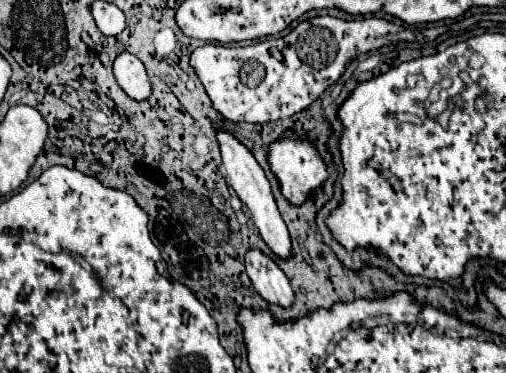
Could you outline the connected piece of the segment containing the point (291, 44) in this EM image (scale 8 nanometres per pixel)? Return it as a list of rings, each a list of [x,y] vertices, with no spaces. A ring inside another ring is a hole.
[[[319,16],[301,22],[297,28],[293,28],[287,36],[263,40],[251,46],[221,46],[221,44],[205,44],[191,54],[191,66],[195,74],[199,76],[201,84],[207,90],[207,96],[213,102],[213,108],[221,112],[231,122],[255,122],[265,124],[273,120],[281,120],[287,116],[293,116],[307,108],[311,102],[315,102],[329,86],[333,86],[345,72],[347,64],[355,60],[359,54],[367,54],[371,50],[377,50],[381,46],[381,34],[383,34],[383,46],[397,44],[403,40],[403,28],[395,26],[383,18],[367,16],[358,20],[337,20],[331,16]]]

